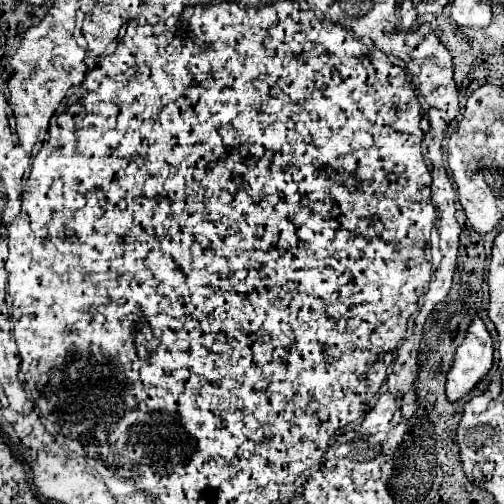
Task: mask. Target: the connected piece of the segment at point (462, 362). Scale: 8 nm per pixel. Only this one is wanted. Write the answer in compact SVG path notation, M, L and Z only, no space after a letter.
M474 318L462 346L456 350L454 364L448 372L446 396L458 402L470 394L492 368L492 338L480 318Z

